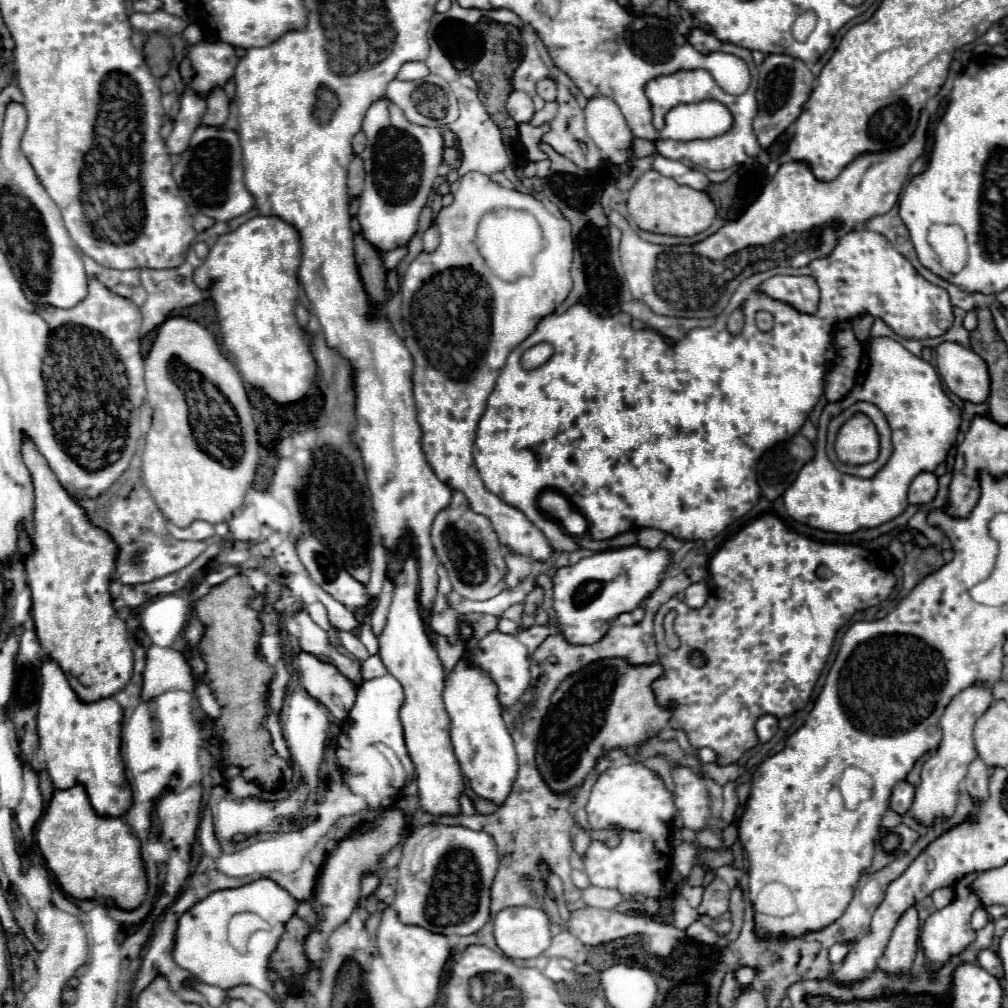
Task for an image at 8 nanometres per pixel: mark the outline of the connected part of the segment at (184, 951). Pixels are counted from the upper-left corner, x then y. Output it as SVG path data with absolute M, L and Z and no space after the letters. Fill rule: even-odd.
M257 879L253 883L247 883L247 885L235 887L235 889L219 889L215 893L211 893L209 897L197 901L191 909L187 909L179 917L177 931L175 931L173 959L179 967L191 971L207 985L215 985L221 989L229 989L229 987L235 987L241 983L257 985L273 1001L277 1001L273 983L267 977L269 955L273 953L273 949L263 951L263 955L259 955L259 957L239 953L227 939L227 925L229 925L229 919L233 915L237 915L239 911L249 911L249 913L255 913L261 919L265 919L271 925L271 929L275 931L275 935L279 937L285 929L285 923L295 915L297 905L299 903L285 889L275 885L271 879ZM255 979L261 979L261 981L255 981Z

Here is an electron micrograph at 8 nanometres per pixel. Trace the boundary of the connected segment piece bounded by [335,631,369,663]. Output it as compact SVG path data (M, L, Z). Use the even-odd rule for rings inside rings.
M335 631L335 633L337 633L337 637L341 639L341 645L343 645L351 655L355 655L359 663L363 663L363 661L369 657L365 645L359 641L357 635L353 635L353 633L345 633L345 631Z

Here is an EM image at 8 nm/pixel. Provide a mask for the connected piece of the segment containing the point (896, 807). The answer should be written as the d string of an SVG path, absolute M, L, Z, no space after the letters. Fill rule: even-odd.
M899 781L893 789L889 809L893 809L899 815L905 815L913 803L913 795L915 795L915 787L909 785L907 781Z

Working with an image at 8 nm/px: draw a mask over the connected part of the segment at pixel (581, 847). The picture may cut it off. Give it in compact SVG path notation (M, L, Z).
M579 829L579 831L577 831L577 835L575 835L575 851L577 851L577 855L579 855L579 857L585 857L589 843L591 843L589 833L587 833L587 831L583 831L583 829Z

